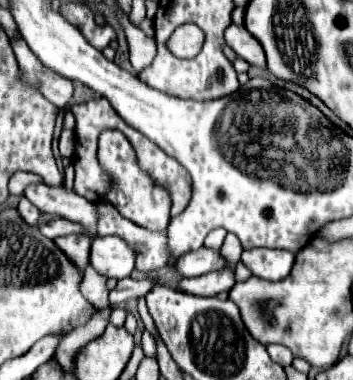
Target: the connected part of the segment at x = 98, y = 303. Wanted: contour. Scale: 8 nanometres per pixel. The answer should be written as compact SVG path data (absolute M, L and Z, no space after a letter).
M86 266L84 270L86 278L82 278L82 294L96 306L96 310L104 310L110 306L108 302L108 286L106 286L106 276L98 274L92 266Z

